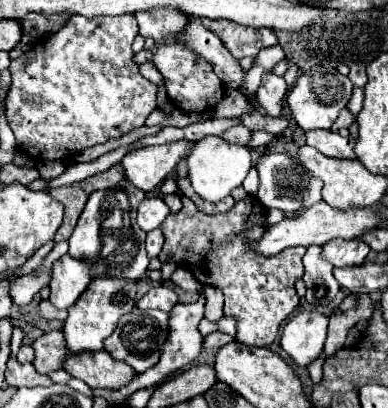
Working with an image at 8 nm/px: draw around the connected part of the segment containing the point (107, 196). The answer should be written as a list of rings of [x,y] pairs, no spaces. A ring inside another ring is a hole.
[[[131,183],[121,187],[111,187],[105,191],[95,191],[69,237],[69,255],[71,257],[87,257],[93,263],[93,275],[117,275],[127,279],[141,279],[147,273],[149,257],[145,251],[145,233],[139,231],[137,225],[137,205],[145,199],[145,193],[133,187]],[[125,245],[125,251],[119,247]]]

